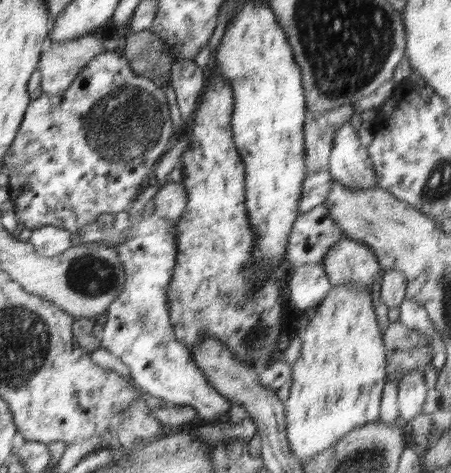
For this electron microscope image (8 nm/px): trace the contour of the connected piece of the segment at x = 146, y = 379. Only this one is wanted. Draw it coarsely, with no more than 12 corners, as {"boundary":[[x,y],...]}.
{"boundary":[[154,210],[114,247],[124,290],[100,347],[154,400],[205,423],[231,403],[176,339],[176,223]]}

